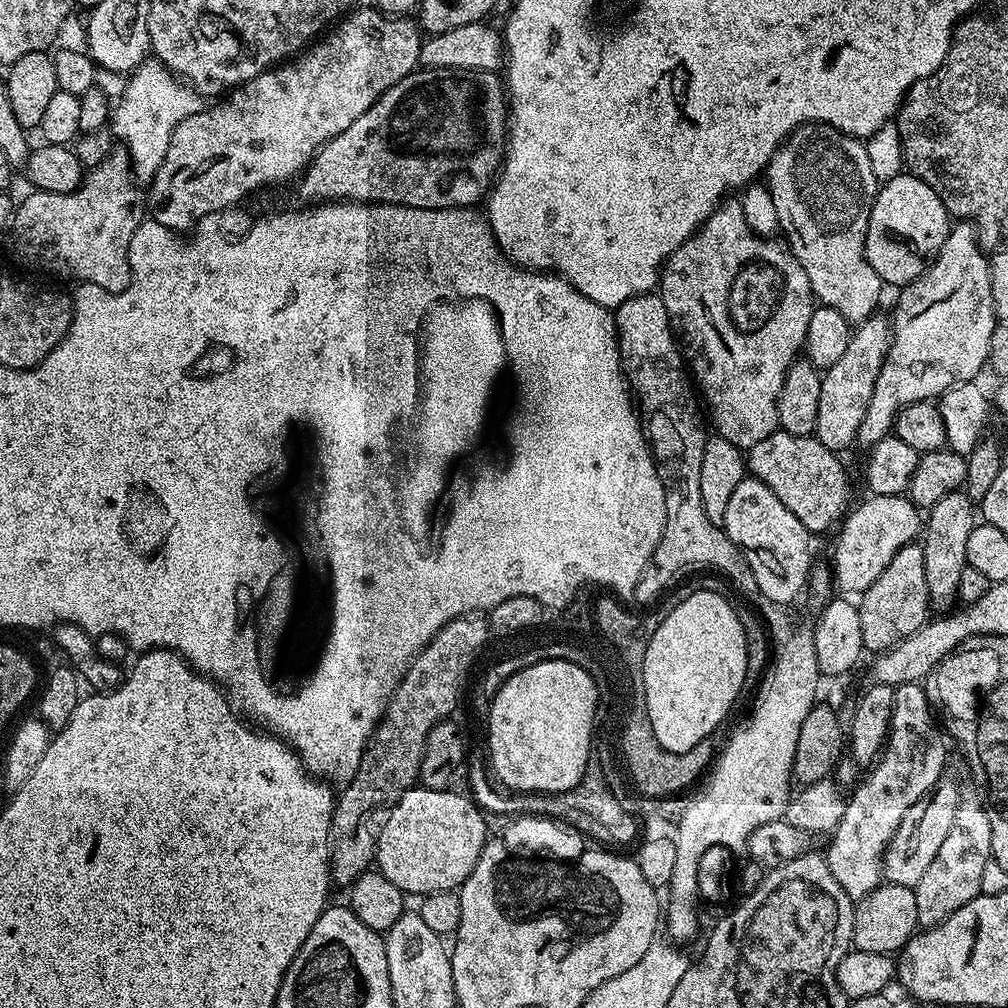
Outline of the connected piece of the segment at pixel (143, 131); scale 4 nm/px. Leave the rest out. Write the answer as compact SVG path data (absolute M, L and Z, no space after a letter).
M148 58L135 68L127 77L124 93L111 109L110 131L127 148L132 160L132 175L137 181L151 182L156 177L166 158L166 150L170 150L170 138L178 122L186 122L190 114L198 114L201 110L200 93L189 88L159 60Z

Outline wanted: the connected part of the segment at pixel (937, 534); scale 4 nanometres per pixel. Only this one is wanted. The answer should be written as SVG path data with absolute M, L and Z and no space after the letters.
M963 490L946 494L942 502L927 509L926 523L922 528L922 543L926 558L926 586L931 607L935 611L937 608L937 613L947 613L957 603L960 594L960 575L962 570L968 567L966 538L970 538L970 530L976 527L977 523L977 509L967 492Z

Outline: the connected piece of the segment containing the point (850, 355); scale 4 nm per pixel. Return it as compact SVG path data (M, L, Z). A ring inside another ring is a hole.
M873 314L863 320L860 325L848 337L846 354L834 362L820 377L822 394L818 394L818 422L814 433L816 440L826 446L826 450L837 454L843 453L843 448L857 443L856 435L862 426L862 418L866 418L866 408L870 406L870 398L874 394L874 382L878 382L878 376L884 366L884 359L888 353L888 347L892 341L892 322L887 315Z

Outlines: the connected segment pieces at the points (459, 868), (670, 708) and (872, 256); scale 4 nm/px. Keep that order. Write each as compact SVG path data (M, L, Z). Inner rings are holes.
M423 786L406 790L406 794L400 796L400 801L384 819L380 836L376 840L375 867L383 876L390 878L394 886L398 886L406 894L412 895L413 892L416 898L423 898L429 892L451 892L459 889L460 885L466 882L466 878L470 878L470 870L474 870L489 839L482 811L475 799L467 795L459 796L452 791Z
M704 590L689 592L682 596L681 600L668 613L665 611L661 615L660 624L653 630L648 639L646 658L642 666L642 674L645 680L646 709L649 711L654 735L658 742L661 743L661 746L668 751L674 752L690 750L692 746L698 745L698 742L702 742L703 739L706 739L721 727L720 723L727 718L728 711L732 708L732 703L738 698L741 699L744 691L744 679L748 677L748 671L746 670L746 634L742 630L742 622L738 618L733 601L728 601L720 592L704 592Z
M901 174L892 180L883 181L876 193L876 201L870 210L870 226L866 230L864 257L874 266L874 274L878 274L885 285L903 286L923 276L933 260L942 250L942 242L948 236L950 217L942 198L934 194L934 190L917 176Z

